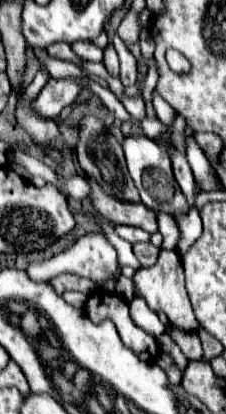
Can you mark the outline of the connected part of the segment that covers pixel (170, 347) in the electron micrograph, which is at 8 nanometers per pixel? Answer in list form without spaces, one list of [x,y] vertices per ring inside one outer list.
[[[161,334],[161,336],[157,338],[157,342],[159,342],[159,348],[161,348],[163,352],[167,352],[167,354],[175,360],[175,364],[177,364],[177,368],[179,368],[179,370],[185,370],[185,368],[187,368],[189,360],[187,360],[187,358],[185,358],[185,354],[181,352],[181,348],[171,340],[171,336],[169,336],[169,334]]]

